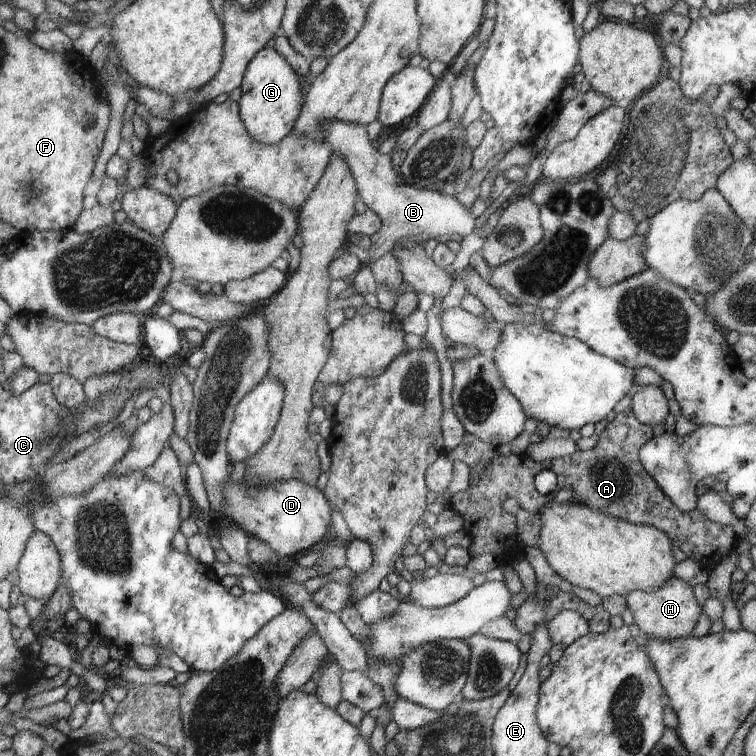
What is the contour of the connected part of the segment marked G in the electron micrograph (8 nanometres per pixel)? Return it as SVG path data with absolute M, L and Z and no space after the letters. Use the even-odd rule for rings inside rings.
M264 47L255 54L244 71L240 88L243 93L238 102L239 116L256 141L269 145L279 143L294 131L305 99L303 86L298 82L298 76L292 66L274 47Z

